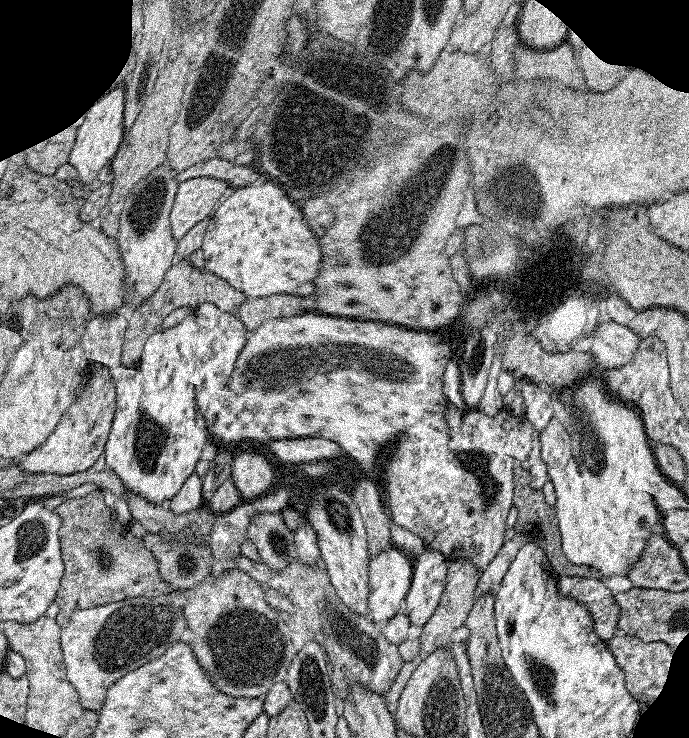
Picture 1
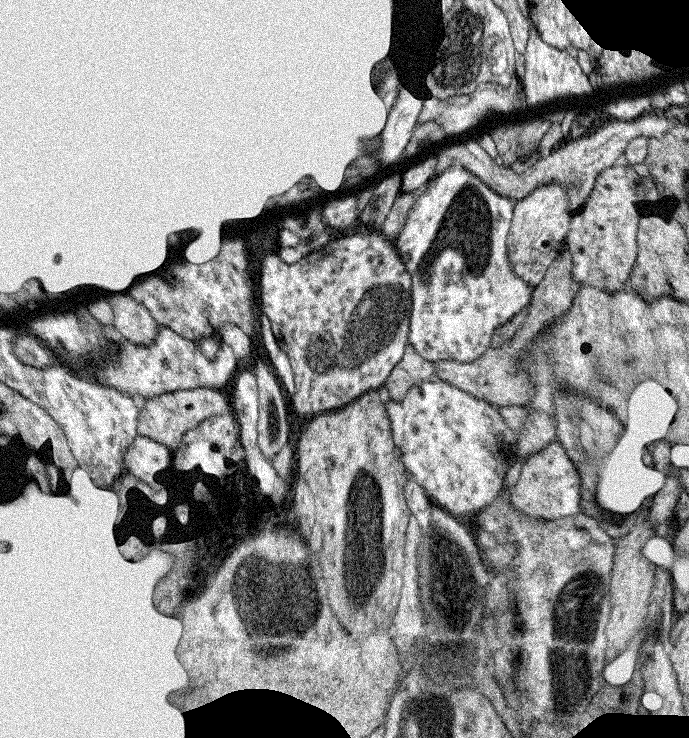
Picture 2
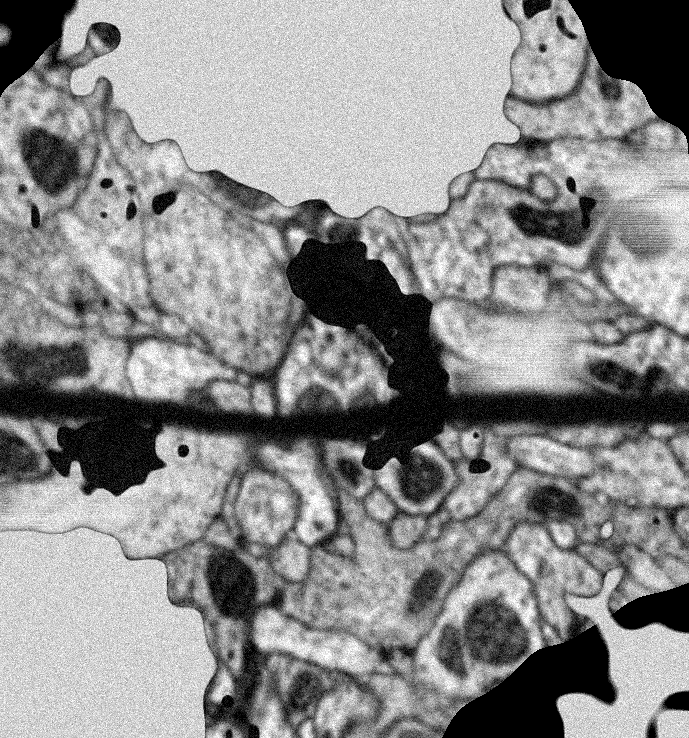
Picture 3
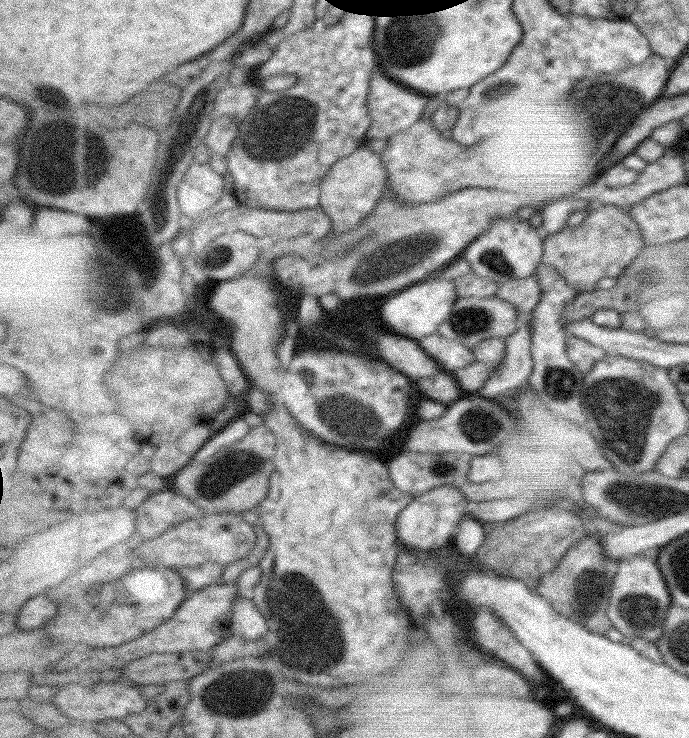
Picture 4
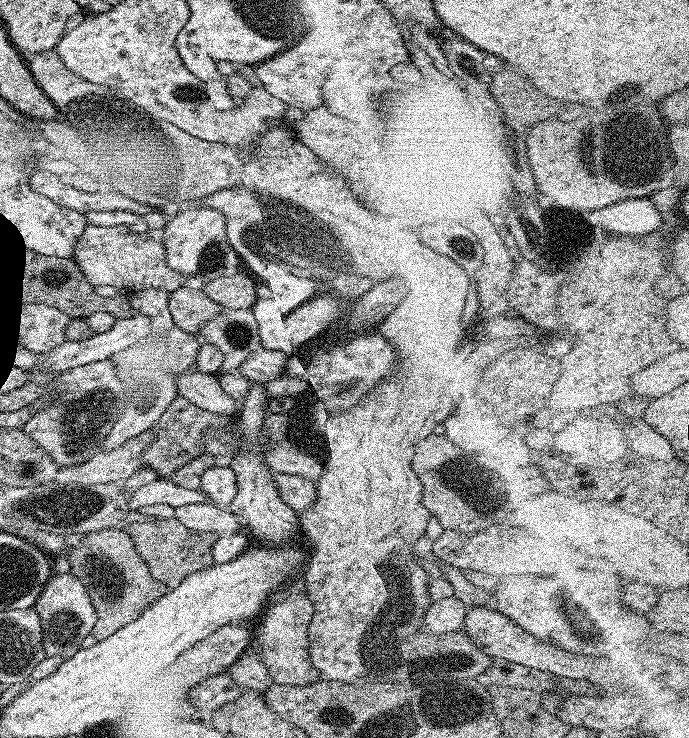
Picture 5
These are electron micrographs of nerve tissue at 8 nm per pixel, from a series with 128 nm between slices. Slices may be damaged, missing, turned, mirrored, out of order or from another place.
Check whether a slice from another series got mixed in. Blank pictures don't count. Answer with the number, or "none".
none

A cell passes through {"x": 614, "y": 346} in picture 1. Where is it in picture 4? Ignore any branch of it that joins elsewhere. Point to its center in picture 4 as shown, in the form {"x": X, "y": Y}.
{"x": 200, "y": 189}

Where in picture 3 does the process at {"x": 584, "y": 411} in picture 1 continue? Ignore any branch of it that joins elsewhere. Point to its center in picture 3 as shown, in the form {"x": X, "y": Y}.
{"x": 687, "y": 257}

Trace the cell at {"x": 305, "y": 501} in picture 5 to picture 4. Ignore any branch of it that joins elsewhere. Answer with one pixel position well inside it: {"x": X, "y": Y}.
{"x": 413, "y": 473}

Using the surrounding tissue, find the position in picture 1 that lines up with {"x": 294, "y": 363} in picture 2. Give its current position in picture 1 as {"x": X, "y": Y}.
{"x": 443, "y": 377}

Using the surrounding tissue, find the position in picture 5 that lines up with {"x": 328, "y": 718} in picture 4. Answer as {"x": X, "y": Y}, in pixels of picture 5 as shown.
{"x": 369, "y": 727}

